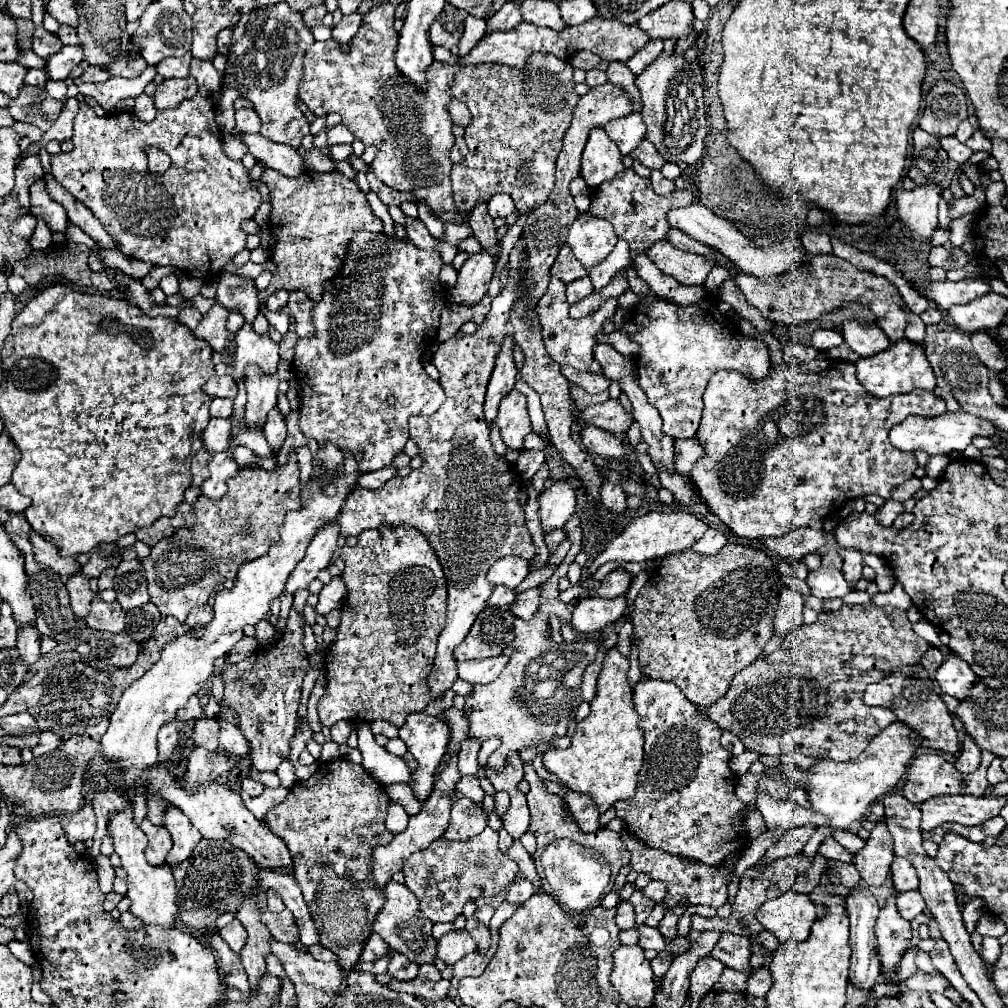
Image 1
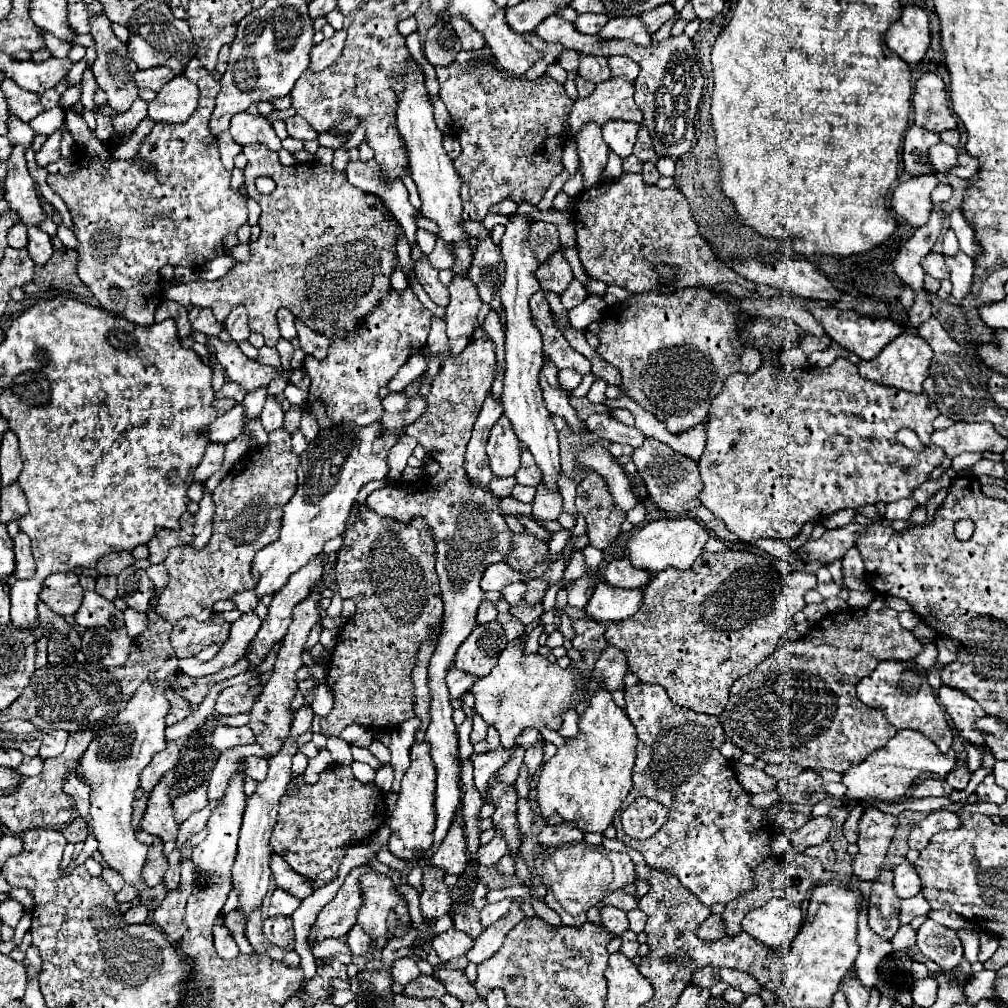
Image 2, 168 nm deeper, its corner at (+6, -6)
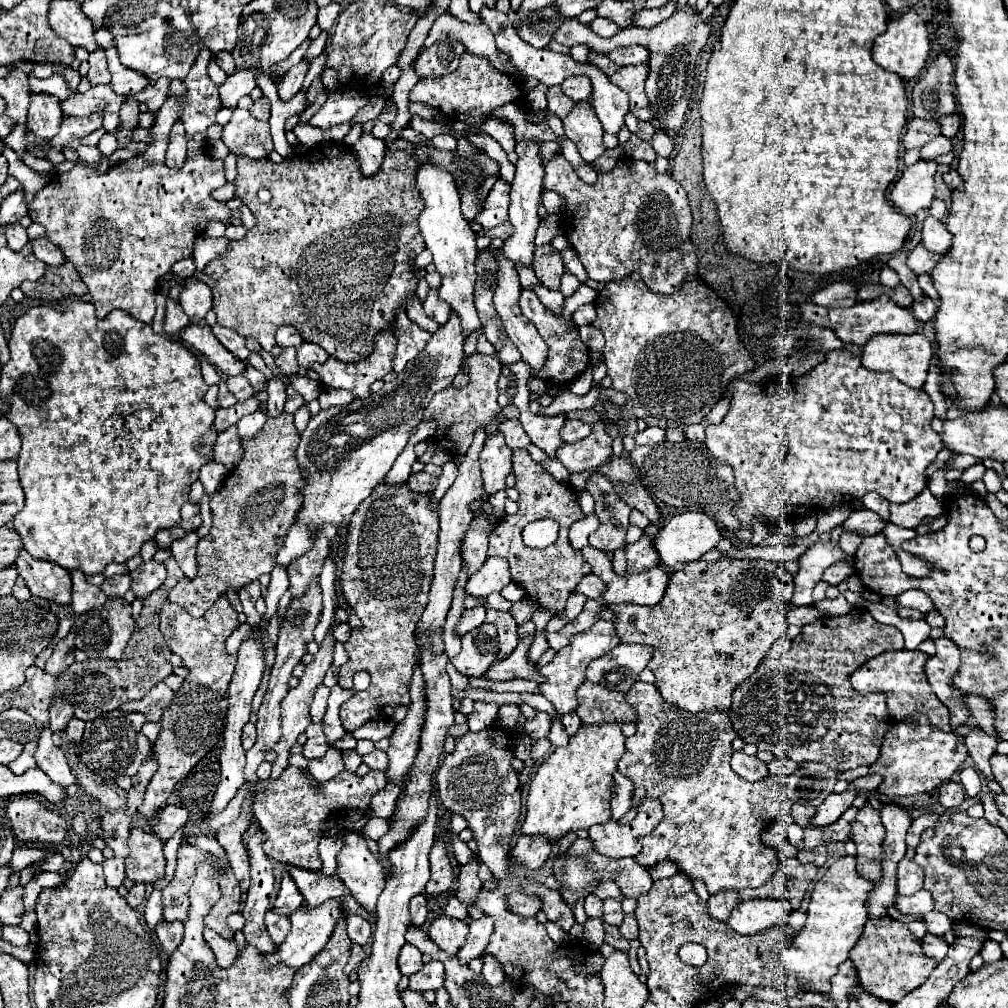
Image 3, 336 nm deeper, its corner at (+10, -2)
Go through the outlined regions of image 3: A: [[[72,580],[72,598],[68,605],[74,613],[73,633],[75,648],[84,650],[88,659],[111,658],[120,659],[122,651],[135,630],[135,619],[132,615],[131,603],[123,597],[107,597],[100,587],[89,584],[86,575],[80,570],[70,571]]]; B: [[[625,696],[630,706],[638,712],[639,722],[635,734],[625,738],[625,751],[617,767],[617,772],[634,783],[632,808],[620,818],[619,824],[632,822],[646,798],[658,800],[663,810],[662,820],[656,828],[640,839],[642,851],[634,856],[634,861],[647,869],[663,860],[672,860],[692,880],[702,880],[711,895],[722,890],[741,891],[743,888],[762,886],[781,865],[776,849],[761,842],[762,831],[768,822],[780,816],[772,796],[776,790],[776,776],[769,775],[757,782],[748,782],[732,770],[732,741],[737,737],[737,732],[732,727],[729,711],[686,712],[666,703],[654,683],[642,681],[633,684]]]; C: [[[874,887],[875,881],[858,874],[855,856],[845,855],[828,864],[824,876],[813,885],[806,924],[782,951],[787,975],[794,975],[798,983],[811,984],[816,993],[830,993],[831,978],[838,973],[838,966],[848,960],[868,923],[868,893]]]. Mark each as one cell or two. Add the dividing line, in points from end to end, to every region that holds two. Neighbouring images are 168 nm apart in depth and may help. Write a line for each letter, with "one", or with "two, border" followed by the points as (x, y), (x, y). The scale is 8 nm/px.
A: two, border (107, 597), (104, 603), (96, 609), (75, 615)
B: one
C: one

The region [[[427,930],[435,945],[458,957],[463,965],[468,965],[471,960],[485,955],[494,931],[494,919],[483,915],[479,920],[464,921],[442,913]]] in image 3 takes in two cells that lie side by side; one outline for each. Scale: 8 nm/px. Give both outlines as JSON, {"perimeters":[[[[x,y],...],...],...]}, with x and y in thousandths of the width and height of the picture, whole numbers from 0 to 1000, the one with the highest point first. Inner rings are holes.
{"perimeters":[[[[438,906],[430,913],[424,923],[425,930],[431,934],[432,938],[446,947],[452,947],[461,937],[465,916]]],[[[479,908],[475,913],[464,913],[465,924],[462,929],[461,937],[451,947],[455,954],[464,957],[467,952],[481,947],[486,929],[490,924],[490,912]]]]}

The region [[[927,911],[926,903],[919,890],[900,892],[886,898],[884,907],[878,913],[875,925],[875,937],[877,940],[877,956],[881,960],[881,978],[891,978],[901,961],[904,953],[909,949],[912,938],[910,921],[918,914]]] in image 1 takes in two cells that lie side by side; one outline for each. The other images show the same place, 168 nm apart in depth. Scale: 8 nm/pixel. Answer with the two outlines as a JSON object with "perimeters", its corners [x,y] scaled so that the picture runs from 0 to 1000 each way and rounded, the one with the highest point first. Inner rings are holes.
{"perimeters":[[[[912,883],[891,886],[890,902],[893,909],[901,914],[920,904],[919,896]]],[[[890,887],[879,891],[868,918],[870,948],[874,952],[874,970],[884,970],[902,941],[905,931],[903,914],[897,913],[890,902]]]]}

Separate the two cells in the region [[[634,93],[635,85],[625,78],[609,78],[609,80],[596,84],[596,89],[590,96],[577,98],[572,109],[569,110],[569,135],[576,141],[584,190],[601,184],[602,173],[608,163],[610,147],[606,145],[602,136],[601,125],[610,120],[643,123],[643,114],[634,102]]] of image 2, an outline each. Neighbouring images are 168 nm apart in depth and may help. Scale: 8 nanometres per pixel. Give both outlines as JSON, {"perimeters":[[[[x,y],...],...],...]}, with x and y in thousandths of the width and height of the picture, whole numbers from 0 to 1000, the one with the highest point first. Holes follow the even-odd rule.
{"perimeters":[[[[604,77],[591,83],[585,95],[572,97],[564,109],[564,134],[570,138],[585,121],[598,124],[605,119],[638,122],[637,110],[629,101],[630,84],[620,77]]],[[[585,121],[577,126],[570,137],[571,148],[577,172],[577,183],[579,188],[596,183],[597,172],[601,167],[605,146],[596,132],[596,124]]]]}

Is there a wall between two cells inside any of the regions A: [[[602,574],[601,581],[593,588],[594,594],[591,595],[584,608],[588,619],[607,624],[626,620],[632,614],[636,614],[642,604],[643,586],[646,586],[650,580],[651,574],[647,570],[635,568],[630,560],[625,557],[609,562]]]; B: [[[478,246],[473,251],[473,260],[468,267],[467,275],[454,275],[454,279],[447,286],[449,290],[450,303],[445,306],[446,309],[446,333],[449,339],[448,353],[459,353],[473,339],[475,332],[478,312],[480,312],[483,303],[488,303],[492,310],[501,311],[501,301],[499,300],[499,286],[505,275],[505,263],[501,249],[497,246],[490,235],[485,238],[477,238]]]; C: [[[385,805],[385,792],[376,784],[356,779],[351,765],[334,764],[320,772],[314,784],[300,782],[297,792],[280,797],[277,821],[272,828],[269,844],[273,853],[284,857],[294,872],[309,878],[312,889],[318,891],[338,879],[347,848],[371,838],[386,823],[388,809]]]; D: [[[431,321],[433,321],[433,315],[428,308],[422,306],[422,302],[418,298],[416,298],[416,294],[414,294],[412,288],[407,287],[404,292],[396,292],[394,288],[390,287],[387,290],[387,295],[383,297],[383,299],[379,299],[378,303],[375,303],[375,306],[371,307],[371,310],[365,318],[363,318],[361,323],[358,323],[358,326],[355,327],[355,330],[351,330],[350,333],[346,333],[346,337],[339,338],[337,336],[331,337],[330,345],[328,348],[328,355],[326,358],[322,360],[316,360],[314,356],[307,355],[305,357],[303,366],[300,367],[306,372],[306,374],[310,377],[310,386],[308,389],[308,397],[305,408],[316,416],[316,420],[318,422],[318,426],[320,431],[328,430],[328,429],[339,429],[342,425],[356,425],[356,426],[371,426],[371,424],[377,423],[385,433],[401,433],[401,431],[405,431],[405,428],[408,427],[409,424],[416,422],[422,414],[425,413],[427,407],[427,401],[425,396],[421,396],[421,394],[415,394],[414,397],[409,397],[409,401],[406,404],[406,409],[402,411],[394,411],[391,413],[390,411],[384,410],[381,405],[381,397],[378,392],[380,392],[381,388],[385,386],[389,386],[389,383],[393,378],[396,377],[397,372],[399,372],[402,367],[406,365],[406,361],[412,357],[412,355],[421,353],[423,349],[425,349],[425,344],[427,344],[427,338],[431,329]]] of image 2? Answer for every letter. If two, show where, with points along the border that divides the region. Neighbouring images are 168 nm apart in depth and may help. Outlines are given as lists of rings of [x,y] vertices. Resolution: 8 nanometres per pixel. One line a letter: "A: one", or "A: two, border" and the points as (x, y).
A: two, border (601, 581), (613, 587), (637, 587), (641, 589)
B: two, border (466, 275), (471, 279), (482, 303)
C: one
D: one

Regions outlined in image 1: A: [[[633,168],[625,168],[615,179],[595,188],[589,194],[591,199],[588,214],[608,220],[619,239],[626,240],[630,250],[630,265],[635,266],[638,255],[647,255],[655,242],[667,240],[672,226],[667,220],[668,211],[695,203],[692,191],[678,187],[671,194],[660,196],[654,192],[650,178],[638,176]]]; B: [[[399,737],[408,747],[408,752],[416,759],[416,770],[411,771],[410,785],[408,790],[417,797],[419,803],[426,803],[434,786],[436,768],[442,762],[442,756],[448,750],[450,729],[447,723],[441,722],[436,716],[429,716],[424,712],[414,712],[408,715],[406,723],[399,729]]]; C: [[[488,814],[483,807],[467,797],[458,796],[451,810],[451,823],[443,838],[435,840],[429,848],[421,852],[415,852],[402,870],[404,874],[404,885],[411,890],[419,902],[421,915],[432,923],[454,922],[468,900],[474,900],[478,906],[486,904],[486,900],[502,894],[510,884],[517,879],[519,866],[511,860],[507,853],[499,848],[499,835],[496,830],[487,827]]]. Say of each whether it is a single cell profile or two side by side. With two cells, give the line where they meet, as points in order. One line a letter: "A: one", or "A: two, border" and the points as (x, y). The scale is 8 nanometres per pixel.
A: one
B: one
C: two, border (486, 827), (466, 840), (443, 839)

